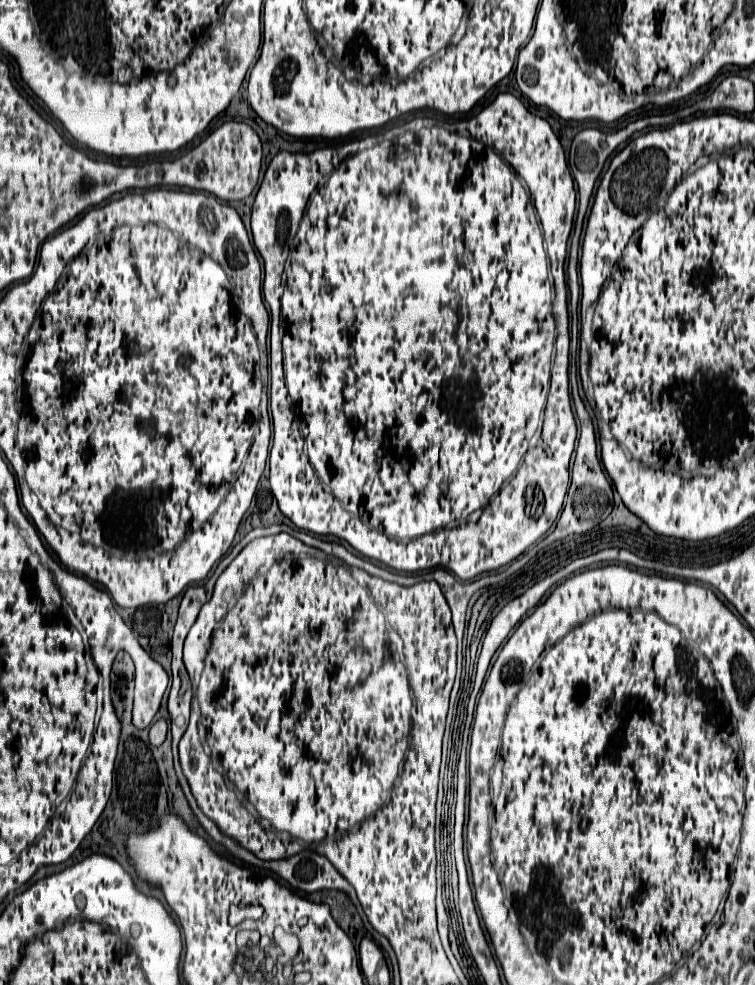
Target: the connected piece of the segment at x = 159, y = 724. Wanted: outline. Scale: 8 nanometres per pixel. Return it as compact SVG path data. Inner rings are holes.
M161 718L161 720L157 720L157 722L151 726L149 742L151 742L153 746L159 746L159 744L163 744L165 736L167 736L167 720Z

